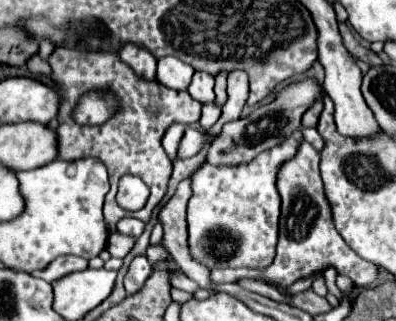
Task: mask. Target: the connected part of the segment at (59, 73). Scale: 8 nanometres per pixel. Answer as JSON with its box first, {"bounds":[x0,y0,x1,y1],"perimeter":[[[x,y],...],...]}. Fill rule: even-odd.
{"bounds":[49,46,201,232],"perimeter":[[[57,46],[51,56],[49,64],[53,68],[53,82],[61,92],[61,108],[59,108],[59,158],[61,160],[79,160],[83,156],[99,158],[109,170],[111,190],[105,198],[105,224],[109,232],[115,232],[115,224],[125,218],[133,216],[143,222],[149,222],[155,206],[163,200],[167,192],[167,184],[173,172],[171,158],[165,154],[161,146],[161,138],[165,130],[173,122],[197,122],[201,116],[201,104],[191,98],[187,90],[171,90],[159,84],[157,80],[143,80],[117,58],[117,52],[87,52],[87,50],[71,50],[65,46]],[[89,90],[119,90],[119,112],[115,112],[107,122],[99,126],[81,126],[73,120],[73,110],[79,98]],[[125,174],[139,176],[151,190],[147,204],[141,210],[129,212],[123,210],[115,196],[119,178]]]}

